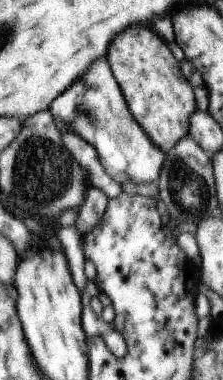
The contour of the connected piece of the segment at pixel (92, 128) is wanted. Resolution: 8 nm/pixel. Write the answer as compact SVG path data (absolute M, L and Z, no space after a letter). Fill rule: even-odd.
M108 58L97 61L93 69L54 100L49 110L53 112L63 134L72 130L96 148L102 167L118 183L124 184L130 180L136 184L148 184L161 180L166 153L146 135L134 119Z

